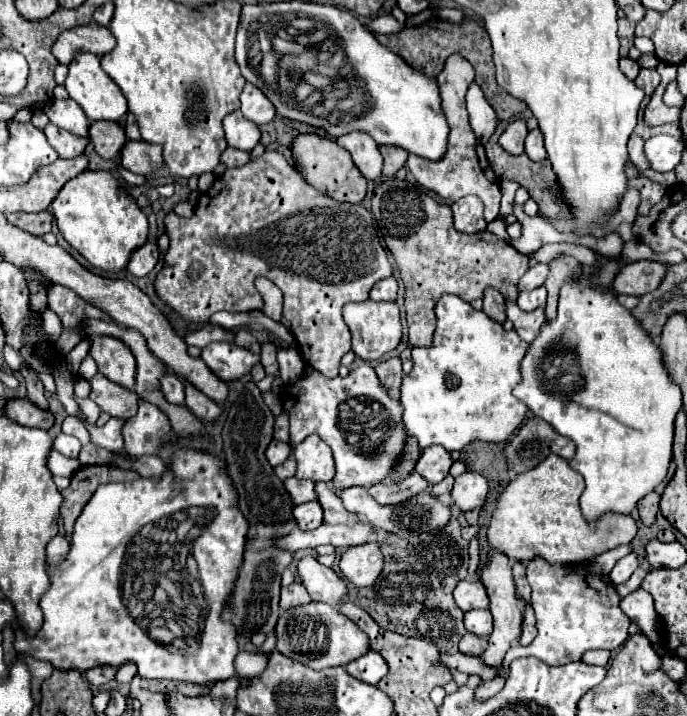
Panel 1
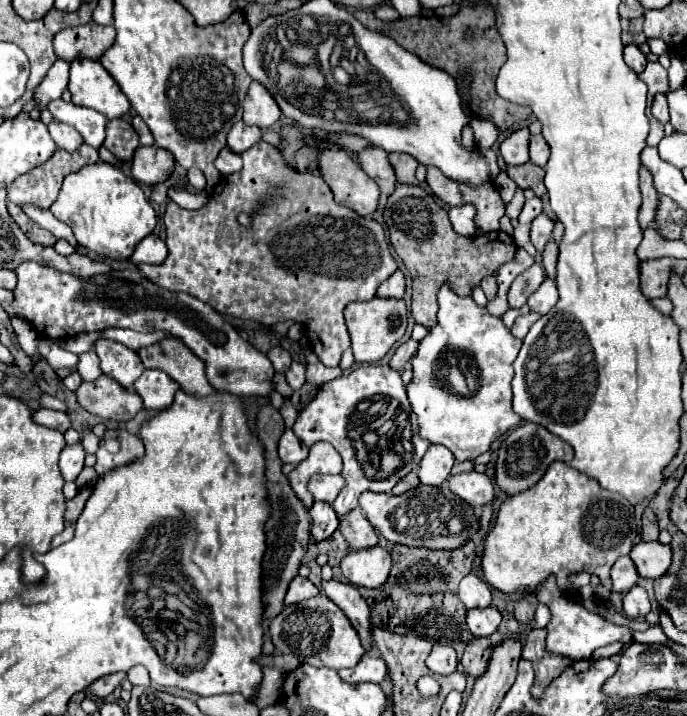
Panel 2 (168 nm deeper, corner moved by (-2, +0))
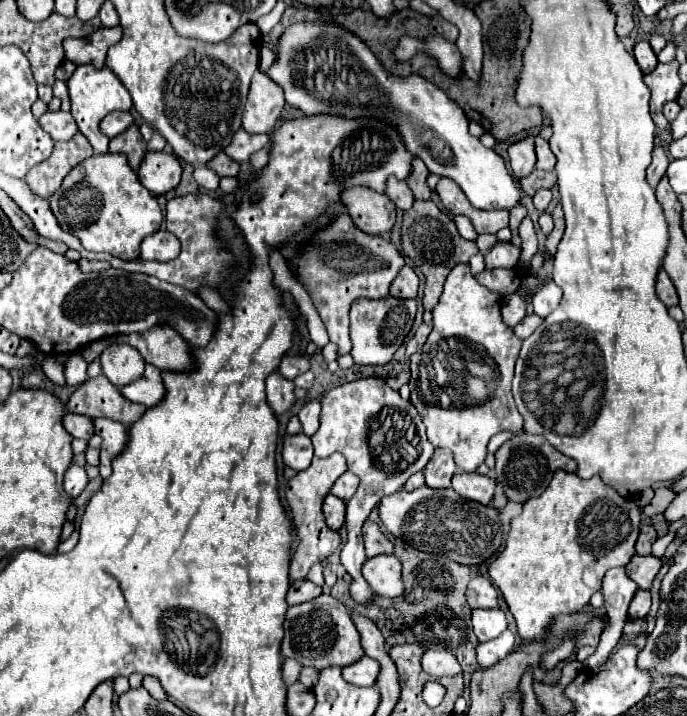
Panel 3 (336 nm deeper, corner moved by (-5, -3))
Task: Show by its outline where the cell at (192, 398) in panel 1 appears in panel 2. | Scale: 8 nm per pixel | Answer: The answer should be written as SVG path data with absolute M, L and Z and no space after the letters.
M174 336L138 348L138 354L146 368L164 370L172 380L180 384L184 392L192 396L210 396L216 392L206 378L204 362L192 352L188 352L184 342Z

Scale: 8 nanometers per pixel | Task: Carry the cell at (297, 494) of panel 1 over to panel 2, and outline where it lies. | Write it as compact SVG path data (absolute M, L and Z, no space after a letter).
M336 474L336 476L312 476L312 480L308 482L308 488L314 496L314 500L322 500L322 502L330 502L336 500L336 496L340 494L340 490L346 486L346 480Z

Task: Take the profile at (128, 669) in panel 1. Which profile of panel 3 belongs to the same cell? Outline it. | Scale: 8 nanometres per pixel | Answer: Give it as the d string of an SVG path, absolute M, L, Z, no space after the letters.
M143 677L143 687L155 697L155 699L165 699L167 695L165 695L165 691L161 689L161 685L159 685L159 679L155 679L155 677Z

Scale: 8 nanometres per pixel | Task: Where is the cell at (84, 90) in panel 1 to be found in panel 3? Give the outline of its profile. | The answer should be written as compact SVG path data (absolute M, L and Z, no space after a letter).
M79 65L71 79L67 81L67 87L71 97L71 115L75 117L79 131L91 141L95 153L107 153L110 139L99 132L99 121L111 111L129 111L133 107L131 95L125 91L123 83L111 73L111 69L107 67L97 69L93 65Z

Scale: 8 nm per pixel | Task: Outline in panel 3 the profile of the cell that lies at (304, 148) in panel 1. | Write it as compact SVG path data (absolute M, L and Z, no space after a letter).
M349 187L341 195L341 205L351 215L353 223L371 235L389 233L395 223L395 205L387 195L369 187Z

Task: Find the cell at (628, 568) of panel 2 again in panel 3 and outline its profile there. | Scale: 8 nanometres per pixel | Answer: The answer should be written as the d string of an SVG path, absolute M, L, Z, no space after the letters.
M615 567L605 573L601 593L605 597L609 625L603 629L595 653L583 661L587 667L601 667L609 659L611 651L615 649L615 645L619 643L619 637L623 633L623 625L627 621L627 609L629 609L629 603L631 603L635 591L637 591L635 581L627 579L625 567Z

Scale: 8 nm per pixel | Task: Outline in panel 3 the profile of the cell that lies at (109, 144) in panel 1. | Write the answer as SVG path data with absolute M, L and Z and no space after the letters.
M131 125L131 127L127 127L127 131L123 131L123 135L113 137L111 143L109 143L109 151L111 153L123 153L123 155L127 155L129 167L133 171L137 171L139 163L141 163L141 159L145 155L145 151L147 151L145 139L141 137L139 127Z

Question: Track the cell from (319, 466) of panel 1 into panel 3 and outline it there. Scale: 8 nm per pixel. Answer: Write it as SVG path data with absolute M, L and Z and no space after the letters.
M333 453L333 455L325 457L325 459L315 457L313 463L311 463L305 471L299 471L293 479L287 481L285 499L287 499L287 505L289 505L289 509L291 509L291 515L293 515L293 523L295 523L295 527L297 527L297 533L299 533L299 537L301 537L299 549L297 549L295 555L293 555L291 569L289 569L289 577L291 577L291 579L303 579L303 577L307 575L307 571L309 571L311 565L321 563L325 557L329 557L333 551L339 549L341 537L339 537L339 533L327 529L323 511L321 511L321 503L323 503L325 495L329 493L331 485L335 483L335 479L337 479L339 475L343 475L345 471L347 471L347 461L343 459L343 455Z

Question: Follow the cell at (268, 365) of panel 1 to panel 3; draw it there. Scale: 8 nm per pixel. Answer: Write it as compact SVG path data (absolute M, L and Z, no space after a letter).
M285 355L279 363L279 373L285 377L285 379L295 379L297 375L305 373L309 369L309 357L305 355Z

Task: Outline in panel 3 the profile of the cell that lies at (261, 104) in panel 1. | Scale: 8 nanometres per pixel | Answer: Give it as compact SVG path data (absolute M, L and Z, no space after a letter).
M257 71L253 75L249 97L243 109L243 129L247 133L271 135L277 119L281 117L283 105L283 89L267 75Z

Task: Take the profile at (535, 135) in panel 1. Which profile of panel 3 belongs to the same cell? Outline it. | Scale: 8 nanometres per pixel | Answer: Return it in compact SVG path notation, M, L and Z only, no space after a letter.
M543 137L535 139L535 151L537 151L537 169L553 171L555 167L555 155L549 149L549 143Z

